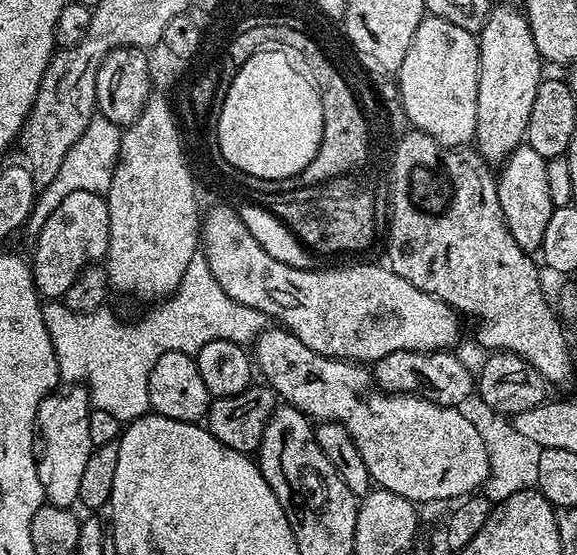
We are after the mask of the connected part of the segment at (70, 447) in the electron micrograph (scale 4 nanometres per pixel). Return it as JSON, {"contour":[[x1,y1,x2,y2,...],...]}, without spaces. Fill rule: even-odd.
{"contour":[[64,386,50,393,38,406,36,427,44,449,39,449,36,469,44,487,47,503,59,508,72,508,79,501,78,485,93,447,90,442,90,393,84,386]]}

